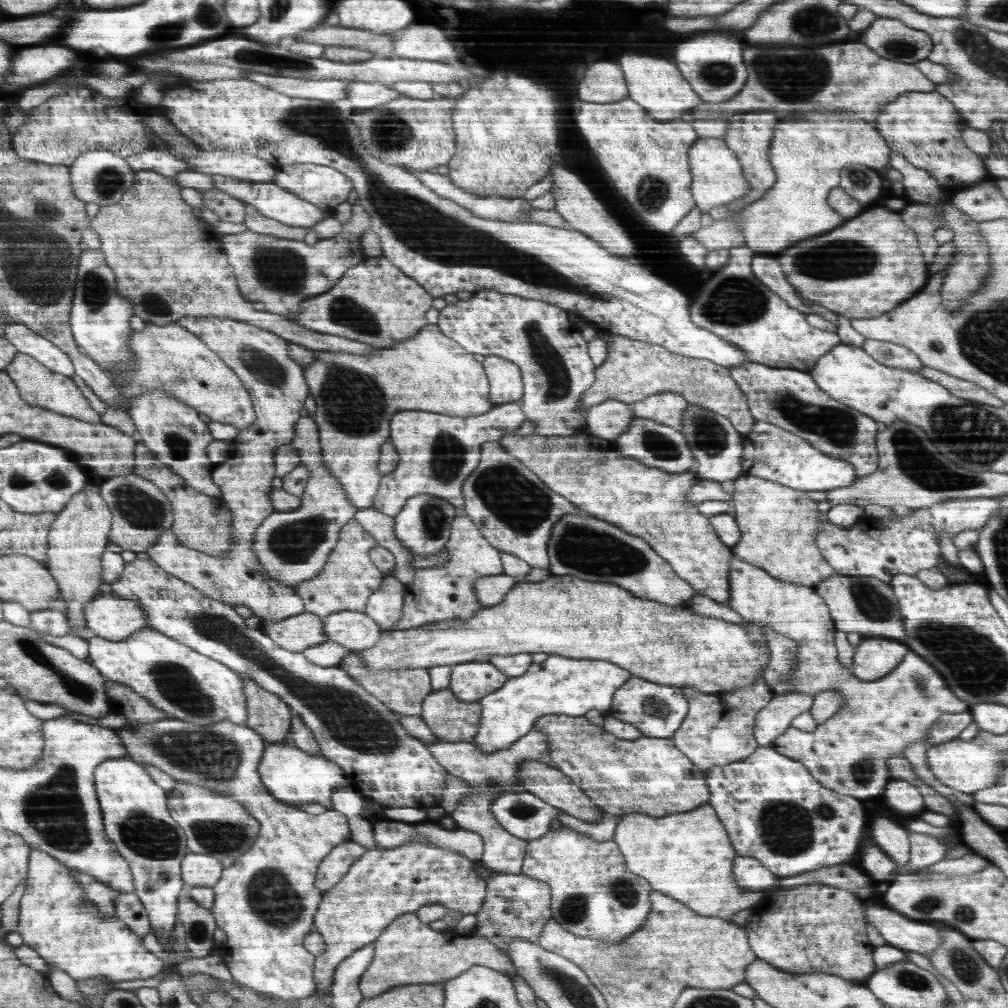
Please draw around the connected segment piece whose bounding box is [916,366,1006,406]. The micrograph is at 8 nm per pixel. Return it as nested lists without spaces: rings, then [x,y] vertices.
[[[922,366],[916,370],[916,372],[920,375],[924,375],[928,379],[933,379],[934,382],[941,383],[942,386],[945,386],[956,395],[957,398],[980,402],[981,404],[989,406],[1006,406],[1004,402],[995,398],[988,390],[969,380],[958,378],[957,376],[932,368],[931,366]]]

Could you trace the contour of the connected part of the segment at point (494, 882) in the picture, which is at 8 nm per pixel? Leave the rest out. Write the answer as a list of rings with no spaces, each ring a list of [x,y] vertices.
[[[497,872],[485,882],[486,895],[476,914],[475,930],[489,938],[498,949],[508,954],[508,945],[514,937],[538,943],[545,930],[546,921],[552,920],[552,894],[550,888],[537,879],[520,874]]]

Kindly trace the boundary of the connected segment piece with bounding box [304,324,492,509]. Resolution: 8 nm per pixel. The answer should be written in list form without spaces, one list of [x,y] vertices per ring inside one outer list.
[[[437,324],[427,325],[425,329],[422,329],[420,333],[416,334],[413,338],[408,338],[405,342],[398,342],[391,347],[374,349],[374,351],[368,351],[362,354],[350,354],[346,352],[326,352],[324,350],[314,350],[316,360],[304,368],[305,381],[310,385],[312,391],[311,396],[316,401],[316,414],[314,421],[318,425],[318,434],[320,446],[322,447],[322,459],[324,459],[324,465],[326,469],[332,471],[332,475],[342,483],[348,499],[354,503],[357,509],[363,509],[373,506],[373,501],[376,500],[377,493],[380,492],[380,484],[382,478],[381,470],[379,469],[381,458],[381,446],[392,436],[392,422],[390,418],[394,414],[401,411],[418,410],[418,411],[433,411],[435,414],[452,415],[454,417],[468,417],[478,416],[485,413],[489,413],[492,409],[489,398],[489,378],[485,373],[485,368],[481,362],[478,362],[474,358],[474,354],[467,351],[460,344],[454,342],[444,334],[437,326]]]

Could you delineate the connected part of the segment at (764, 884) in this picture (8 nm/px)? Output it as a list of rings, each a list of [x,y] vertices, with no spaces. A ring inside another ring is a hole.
[[[737,856],[733,864],[733,878],[742,891],[764,892],[775,884],[778,876],[757,858]]]

